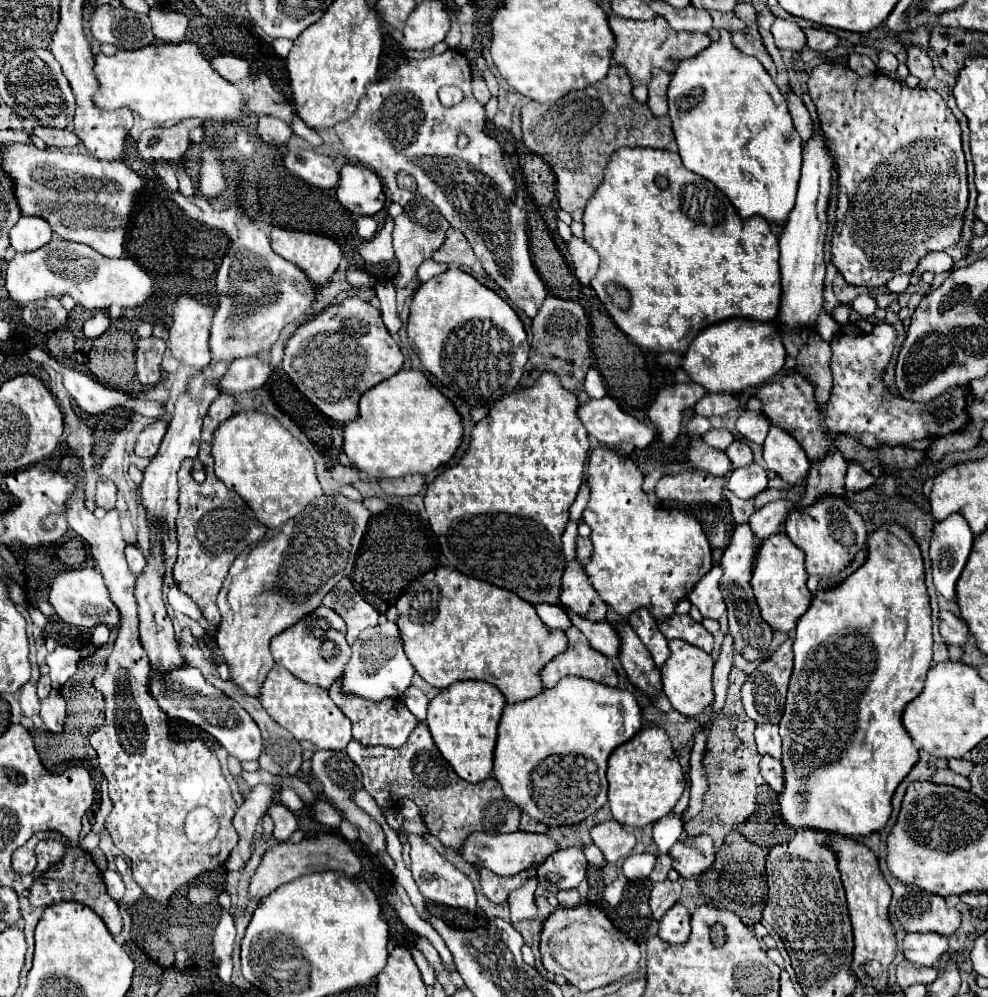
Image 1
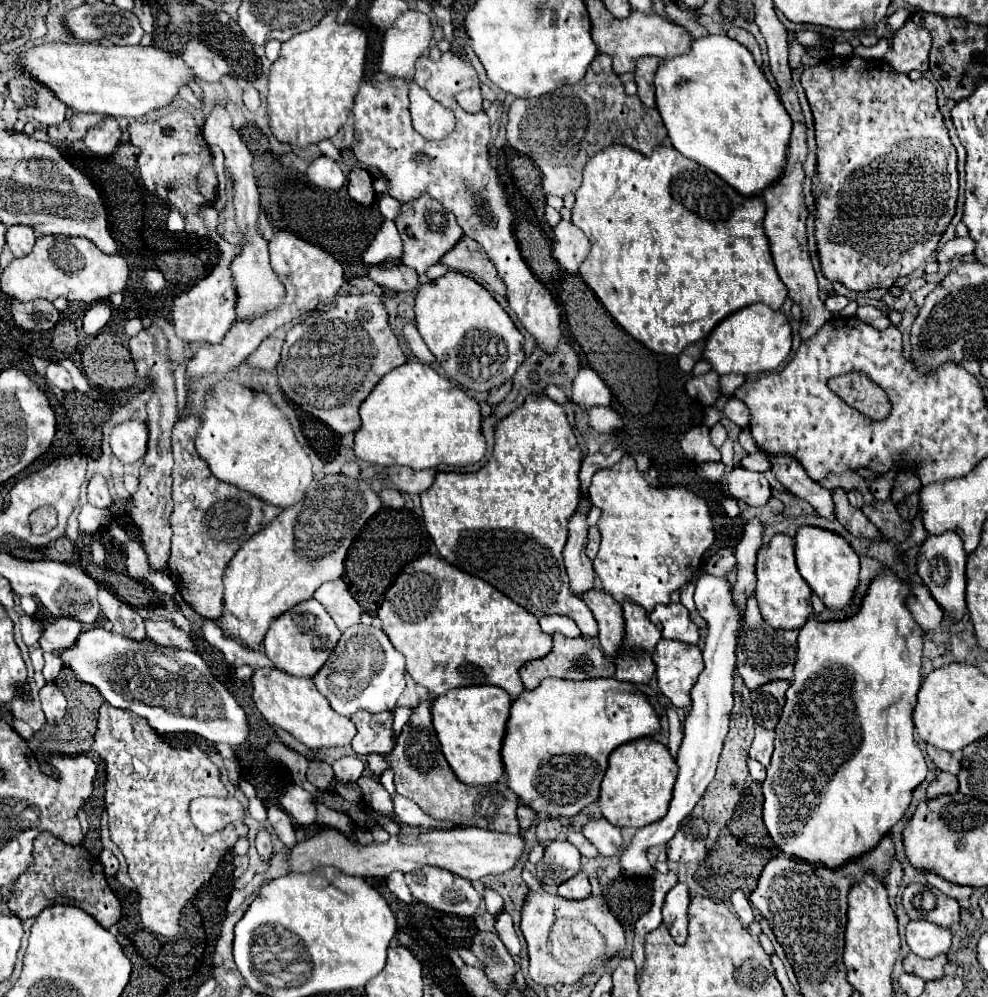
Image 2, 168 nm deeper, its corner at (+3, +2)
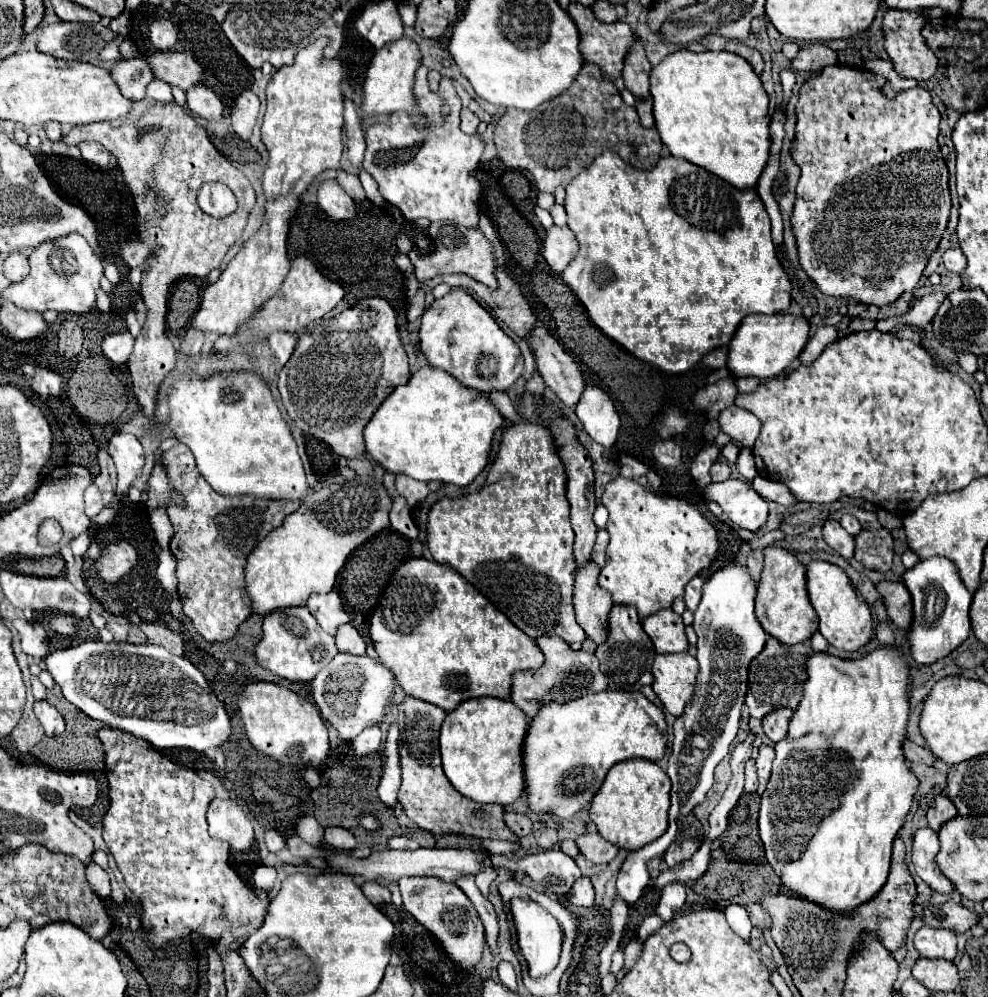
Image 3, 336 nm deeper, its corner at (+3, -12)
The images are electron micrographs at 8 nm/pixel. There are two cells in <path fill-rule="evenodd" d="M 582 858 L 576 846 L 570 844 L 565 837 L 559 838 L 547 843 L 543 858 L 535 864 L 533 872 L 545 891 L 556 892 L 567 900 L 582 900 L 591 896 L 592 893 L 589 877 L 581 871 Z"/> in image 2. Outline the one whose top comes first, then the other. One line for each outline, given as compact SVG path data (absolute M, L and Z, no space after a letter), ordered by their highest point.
M565 837L559 838L547 843L543 858L535 864L533 872L545 891L556 892L560 885L581 872L582 858L576 846Z
M585 872L576 874L571 880L564 882L557 888L556 893L567 900L582 900L591 896L591 882L589 877L585 875Z

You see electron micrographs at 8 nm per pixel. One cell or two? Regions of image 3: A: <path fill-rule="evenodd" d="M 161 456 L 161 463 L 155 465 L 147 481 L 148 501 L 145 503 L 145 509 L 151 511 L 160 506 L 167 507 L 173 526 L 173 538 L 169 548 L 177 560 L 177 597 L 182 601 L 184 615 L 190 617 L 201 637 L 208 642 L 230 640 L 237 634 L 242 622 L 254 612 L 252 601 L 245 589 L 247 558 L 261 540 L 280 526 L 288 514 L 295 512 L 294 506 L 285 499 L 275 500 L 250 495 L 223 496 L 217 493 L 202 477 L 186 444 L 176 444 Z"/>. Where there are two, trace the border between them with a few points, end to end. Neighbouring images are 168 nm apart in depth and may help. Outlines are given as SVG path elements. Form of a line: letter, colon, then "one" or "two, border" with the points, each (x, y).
A: two, border (161, 462), (168, 486), (182, 500), (180, 504), (177, 504), (171, 498), (167, 506)

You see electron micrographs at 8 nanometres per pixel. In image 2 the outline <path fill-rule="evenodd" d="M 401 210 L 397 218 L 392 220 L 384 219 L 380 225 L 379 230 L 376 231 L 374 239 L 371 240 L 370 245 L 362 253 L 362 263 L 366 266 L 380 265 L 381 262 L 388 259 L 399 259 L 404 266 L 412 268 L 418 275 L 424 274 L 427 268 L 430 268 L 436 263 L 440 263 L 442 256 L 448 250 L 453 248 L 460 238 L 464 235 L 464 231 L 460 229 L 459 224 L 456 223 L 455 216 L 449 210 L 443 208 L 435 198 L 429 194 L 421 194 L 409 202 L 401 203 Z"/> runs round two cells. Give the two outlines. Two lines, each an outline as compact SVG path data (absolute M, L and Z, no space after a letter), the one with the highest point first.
M423 193L401 205L400 213L393 221L403 245L400 261L404 266L412 268L418 275L421 275L426 272L427 268L440 263L442 256L455 246L464 235L464 231L456 223L452 212L443 208L429 194Z
M384 219L374 239L362 253L361 260L364 265L371 267L391 258L400 260L402 254L403 245L395 222Z

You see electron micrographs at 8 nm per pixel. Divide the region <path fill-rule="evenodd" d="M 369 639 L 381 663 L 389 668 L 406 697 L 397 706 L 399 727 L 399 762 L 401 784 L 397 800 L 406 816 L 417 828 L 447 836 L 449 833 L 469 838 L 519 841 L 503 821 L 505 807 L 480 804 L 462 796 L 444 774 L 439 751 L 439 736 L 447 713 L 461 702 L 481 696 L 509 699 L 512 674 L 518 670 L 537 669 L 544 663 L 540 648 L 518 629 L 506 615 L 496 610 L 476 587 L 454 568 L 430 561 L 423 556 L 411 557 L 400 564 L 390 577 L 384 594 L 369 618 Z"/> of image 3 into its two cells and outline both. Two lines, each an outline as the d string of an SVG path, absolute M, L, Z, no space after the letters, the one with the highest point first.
M423 556L406 560L390 577L369 618L369 639L381 663L389 668L406 695L434 704L447 713L470 698L491 696L509 699L512 674L518 670L540 668L545 660L534 639L496 610L457 570Z
M408 696L398 705L399 762L401 784L397 800L406 816L417 828L447 836L449 833L469 838L519 841L503 821L505 807L500 804L480 804L462 796L450 784L444 774L439 751L439 736L447 712L413 696Z

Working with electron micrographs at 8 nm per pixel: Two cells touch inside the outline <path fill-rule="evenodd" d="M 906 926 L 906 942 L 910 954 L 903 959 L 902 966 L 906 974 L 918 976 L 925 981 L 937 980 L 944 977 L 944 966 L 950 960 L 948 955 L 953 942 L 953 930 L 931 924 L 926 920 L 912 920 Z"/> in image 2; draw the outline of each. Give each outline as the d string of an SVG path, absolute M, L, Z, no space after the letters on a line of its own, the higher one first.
M912 920L907 925L905 937L910 952L925 959L949 953L953 942L953 930L926 920Z
M910 952L906 958L903 959L902 966L906 974L918 976L918 978L925 981L937 980L944 977L944 966L950 960L950 955L943 954L935 958L925 959L916 956Z

